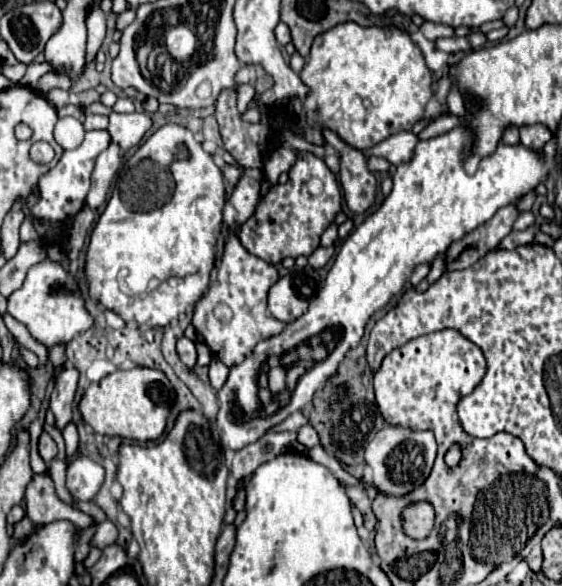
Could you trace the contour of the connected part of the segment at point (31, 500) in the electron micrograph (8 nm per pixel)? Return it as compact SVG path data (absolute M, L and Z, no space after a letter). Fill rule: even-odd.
M47 474L33 476L33 480L27 486L25 504L27 504L27 516L35 528L41 528L57 520L67 520L73 524L77 534L83 534L83 530L97 524L89 514L63 502L55 492L51 476Z

